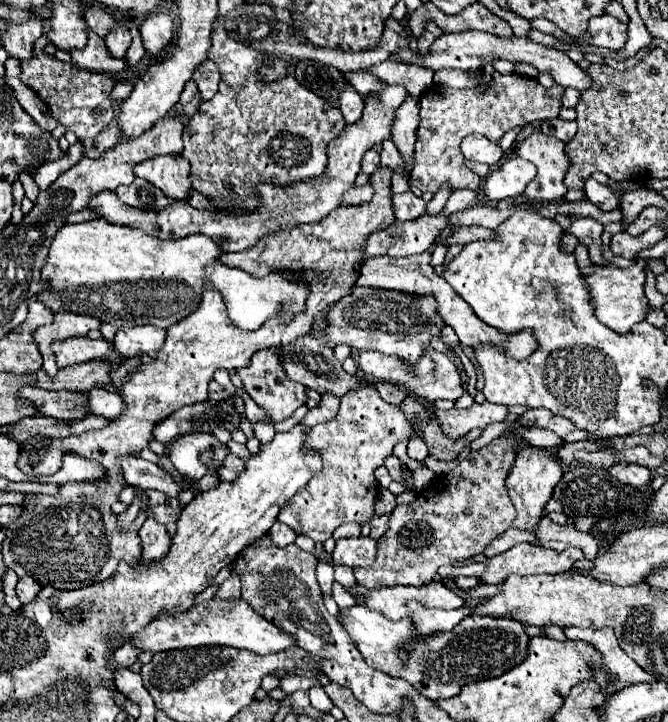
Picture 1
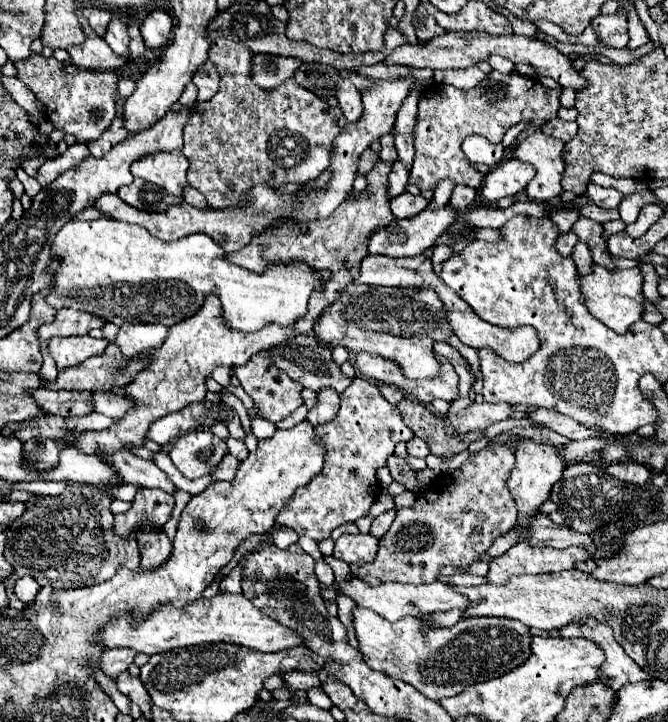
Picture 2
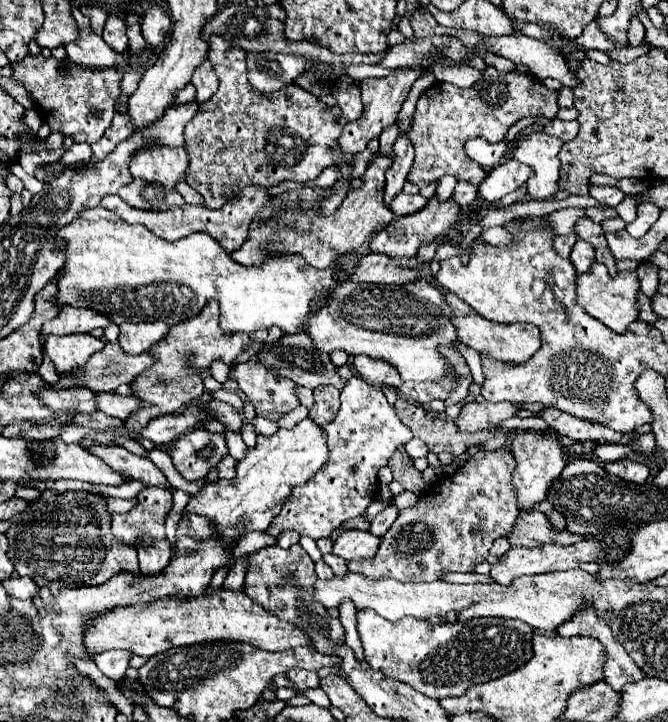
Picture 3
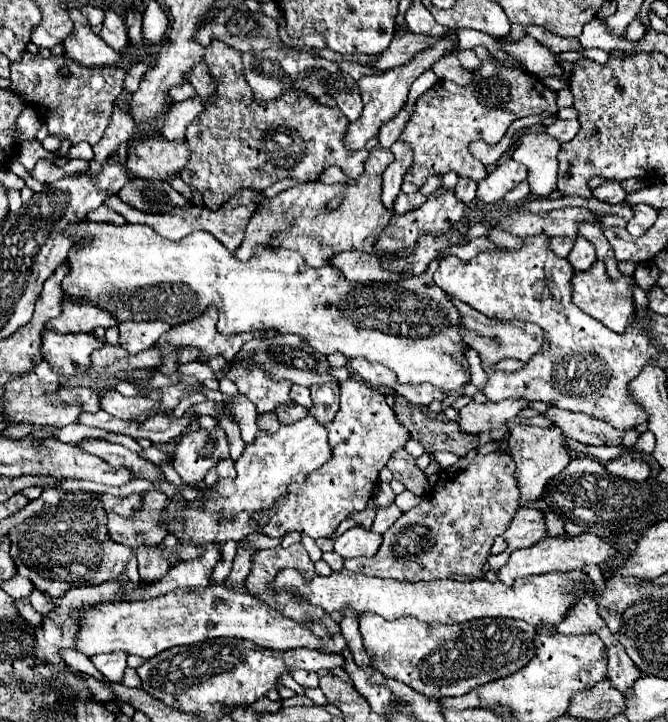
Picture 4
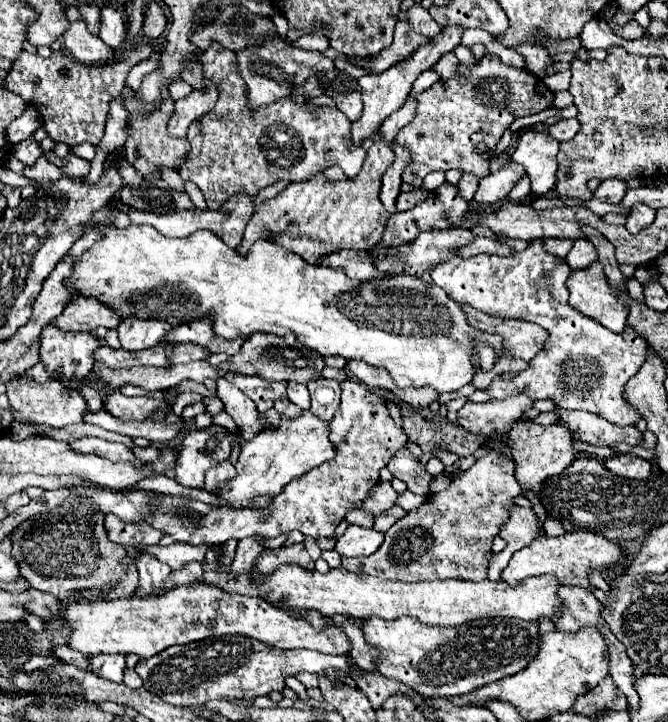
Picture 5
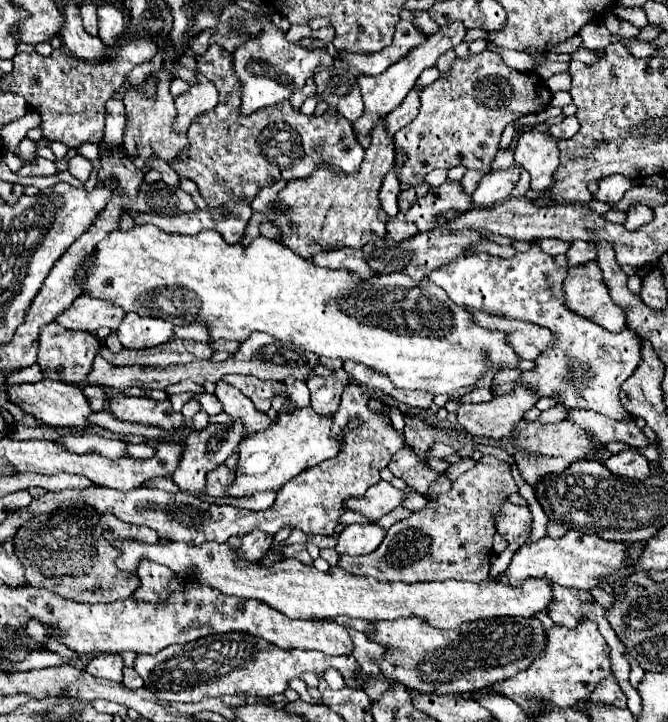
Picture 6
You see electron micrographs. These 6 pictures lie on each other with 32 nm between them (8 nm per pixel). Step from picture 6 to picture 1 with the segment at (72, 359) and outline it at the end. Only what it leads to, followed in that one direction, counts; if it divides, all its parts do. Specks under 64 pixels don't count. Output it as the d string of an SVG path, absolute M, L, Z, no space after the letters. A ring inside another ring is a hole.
M68 338L62 342L52 344L58 368L66 368L72 364L82 364L86 360L120 360L122 356L112 348L112 344L104 338L90 340L90 338Z

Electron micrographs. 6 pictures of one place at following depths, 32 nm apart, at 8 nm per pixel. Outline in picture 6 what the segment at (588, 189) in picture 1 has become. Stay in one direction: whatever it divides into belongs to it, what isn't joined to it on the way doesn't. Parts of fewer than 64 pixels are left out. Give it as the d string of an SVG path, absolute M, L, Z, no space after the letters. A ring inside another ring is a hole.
M608 176L608 178L600 180L600 188L594 194L594 198L598 198L600 202L614 204L614 202L618 202L624 196L624 192L628 188L632 188L632 180L630 178L626 178L626 176Z

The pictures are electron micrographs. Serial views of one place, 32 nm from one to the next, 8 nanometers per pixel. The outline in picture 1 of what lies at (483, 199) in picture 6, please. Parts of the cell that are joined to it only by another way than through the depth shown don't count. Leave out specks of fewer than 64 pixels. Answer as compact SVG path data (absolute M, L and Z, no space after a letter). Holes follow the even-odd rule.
M514 156L486 176L484 194L494 202L516 198L524 192L526 184L534 176L536 176L536 166L520 156Z

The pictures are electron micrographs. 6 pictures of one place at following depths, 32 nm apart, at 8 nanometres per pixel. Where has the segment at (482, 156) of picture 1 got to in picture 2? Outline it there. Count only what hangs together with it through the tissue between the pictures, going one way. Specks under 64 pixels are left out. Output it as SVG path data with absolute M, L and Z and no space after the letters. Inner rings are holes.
M479 135L467 137L461 148L466 158L472 163L488 164L488 166L496 166L502 160L502 154L504 154L502 144L492 144Z

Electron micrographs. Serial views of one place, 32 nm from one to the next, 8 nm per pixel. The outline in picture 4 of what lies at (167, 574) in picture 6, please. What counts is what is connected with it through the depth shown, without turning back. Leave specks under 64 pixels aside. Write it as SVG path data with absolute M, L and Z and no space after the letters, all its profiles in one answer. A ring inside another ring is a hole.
M162 544L138 546L136 558L138 558L138 570L140 570L142 584L150 584L152 580L158 580L160 576L164 576L164 572L168 572L170 562L162 554L164 548L166 546L162 546Z

